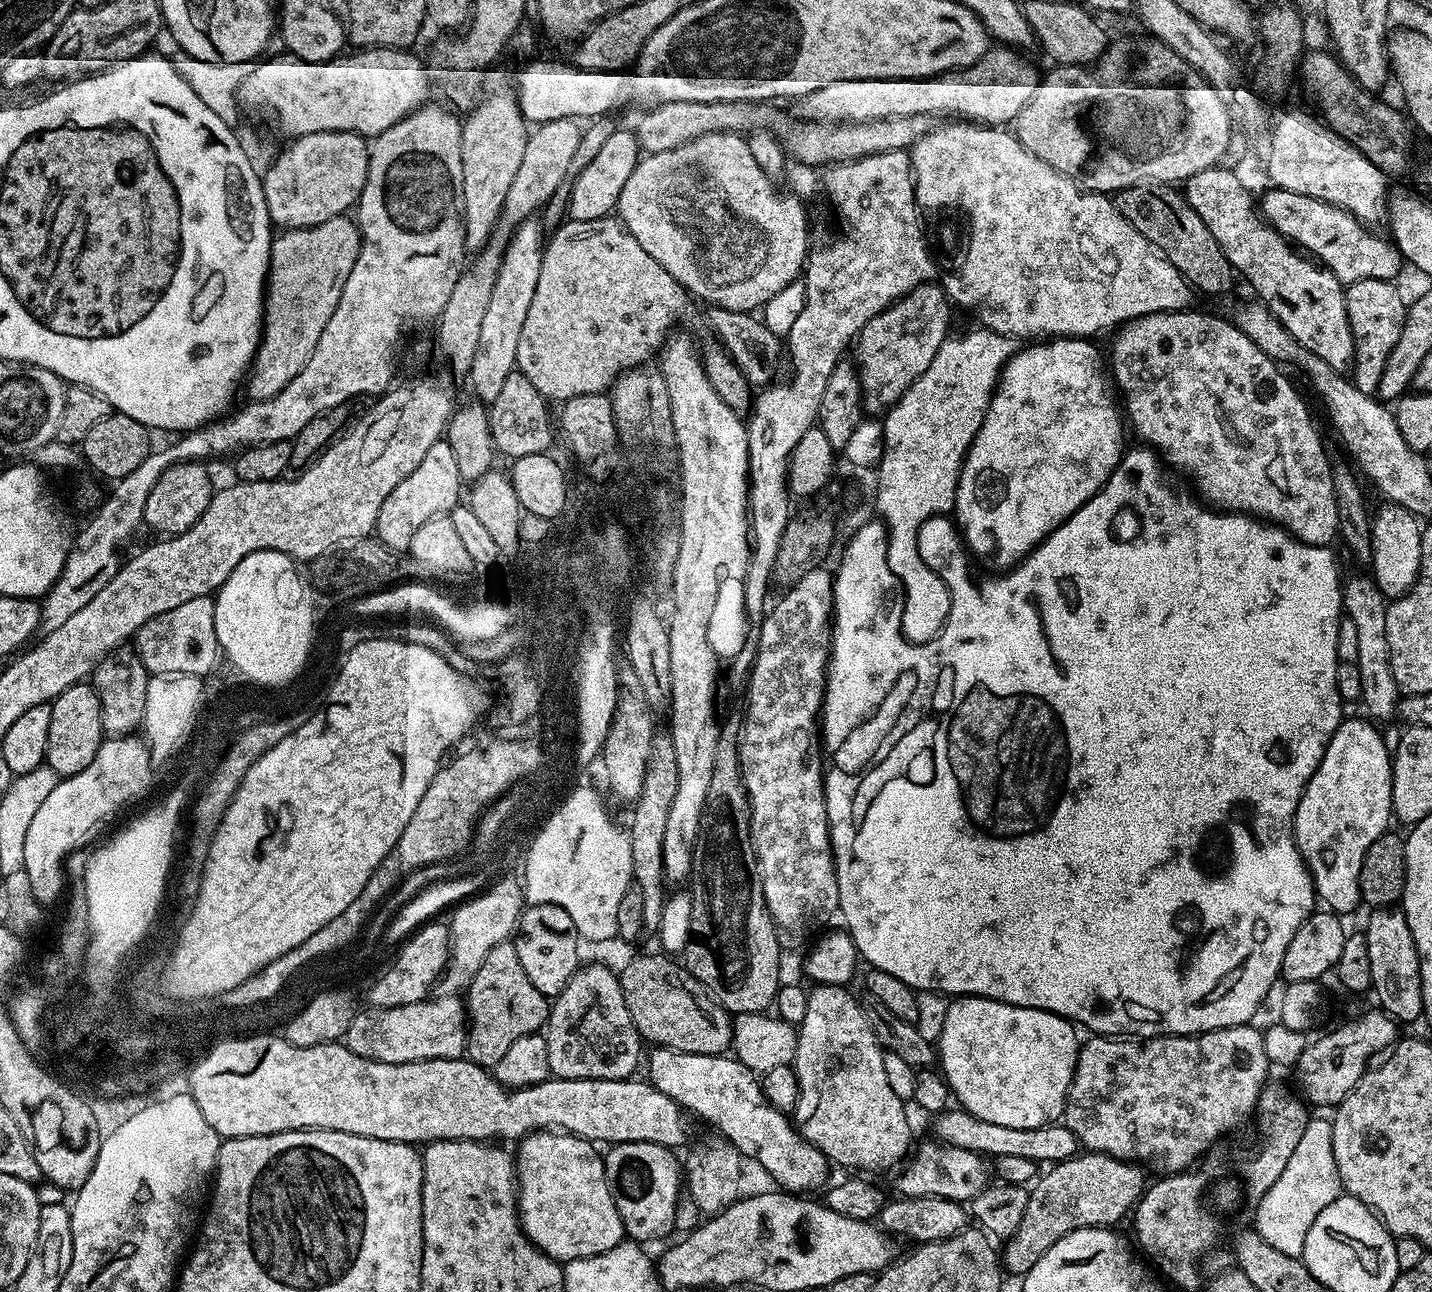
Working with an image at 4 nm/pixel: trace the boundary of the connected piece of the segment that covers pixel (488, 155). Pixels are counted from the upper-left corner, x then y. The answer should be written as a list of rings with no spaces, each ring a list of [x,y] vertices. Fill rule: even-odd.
[[[515,91],[492,92],[483,100],[484,97],[463,117],[460,130],[464,247],[472,254],[488,243],[500,223],[506,194],[514,183],[514,174],[518,174],[518,166],[522,166],[522,154],[526,154],[530,135],[530,125],[522,114]]]

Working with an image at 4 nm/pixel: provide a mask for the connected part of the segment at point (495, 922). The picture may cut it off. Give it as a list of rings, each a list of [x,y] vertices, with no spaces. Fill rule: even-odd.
[[[500,880],[496,885],[455,905],[450,931],[452,933],[452,956],[438,981],[438,988],[444,994],[460,994],[474,982],[474,974],[486,962],[486,954],[494,950],[503,940],[512,940],[517,931],[521,915],[526,907],[521,881]]]

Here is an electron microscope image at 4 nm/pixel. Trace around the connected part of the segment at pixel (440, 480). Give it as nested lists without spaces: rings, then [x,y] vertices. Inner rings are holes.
[[[441,438],[430,446],[430,450],[418,462],[414,474],[402,478],[394,490],[390,490],[382,510],[378,510],[375,535],[380,536],[379,543],[393,550],[407,550],[418,528],[427,520],[451,513],[461,503],[460,487],[462,481],[458,474],[458,461],[454,459],[454,450],[450,450],[447,439]]]

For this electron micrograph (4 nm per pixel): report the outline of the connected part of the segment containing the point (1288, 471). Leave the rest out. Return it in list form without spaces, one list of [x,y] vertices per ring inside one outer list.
[[[1181,310],[1178,312],[1155,312],[1149,316],[1140,316],[1137,320],[1129,320],[1127,324],[1123,325],[1115,333],[1116,341],[1112,344],[1112,360],[1110,356],[1110,376],[1114,381],[1115,387],[1118,389],[1119,395],[1122,397],[1122,408],[1126,413],[1127,423],[1136,431],[1137,441],[1143,442],[1147,447],[1155,450],[1162,457],[1163,463],[1165,465],[1177,468],[1180,472],[1185,472],[1190,479],[1196,483],[1195,491],[1198,493],[1199,499],[1201,501],[1207,502],[1213,509],[1223,510],[1226,512],[1239,512],[1241,514],[1247,514],[1249,516],[1257,517],[1265,522],[1271,521],[1271,523],[1280,525],[1281,528],[1285,528],[1286,531],[1292,533],[1302,542],[1307,544],[1318,544],[1321,546],[1331,545],[1332,539],[1336,540],[1339,530],[1339,518],[1338,518],[1338,502],[1335,500],[1335,490],[1334,490],[1334,478],[1332,477],[1333,461],[1328,461],[1328,452],[1324,449],[1324,440],[1320,437],[1320,432],[1316,429],[1316,424],[1312,421],[1312,416],[1308,413],[1308,408],[1304,405],[1304,400],[1302,397],[1296,393],[1296,388],[1287,380],[1286,377],[1280,373],[1281,365],[1277,361],[1272,360],[1266,354],[1262,354],[1262,350],[1258,350],[1258,346],[1254,342],[1250,342],[1250,338],[1246,338],[1246,334],[1241,328],[1236,327],[1235,323],[1231,319],[1219,320],[1216,316],[1207,316],[1204,312],[1192,312],[1193,310]]]

